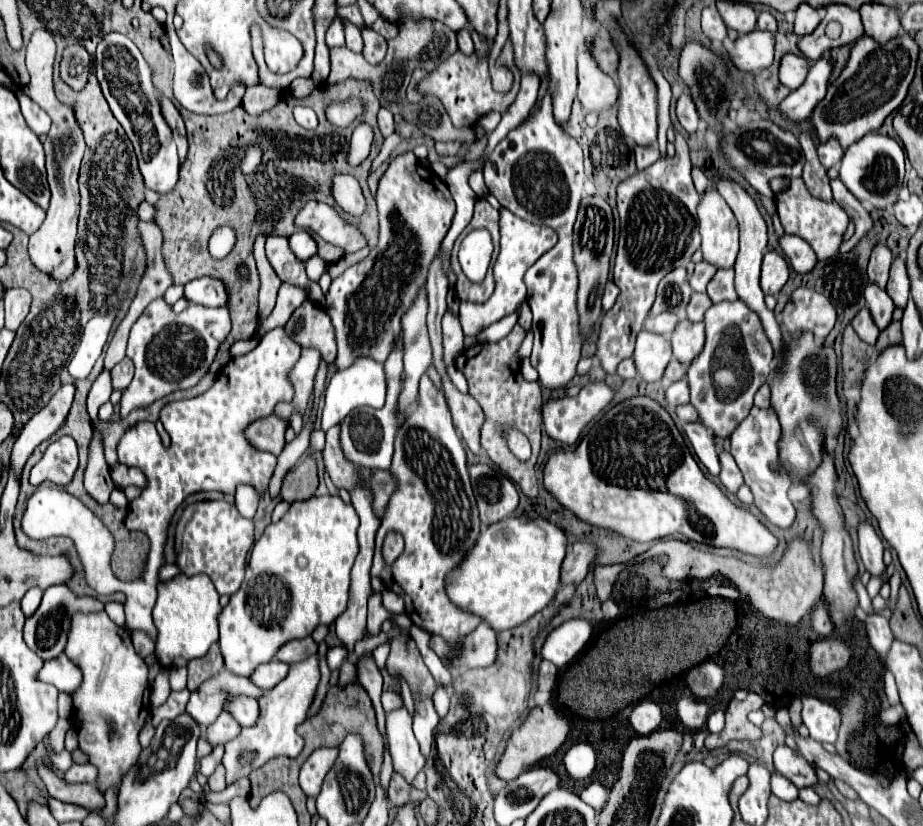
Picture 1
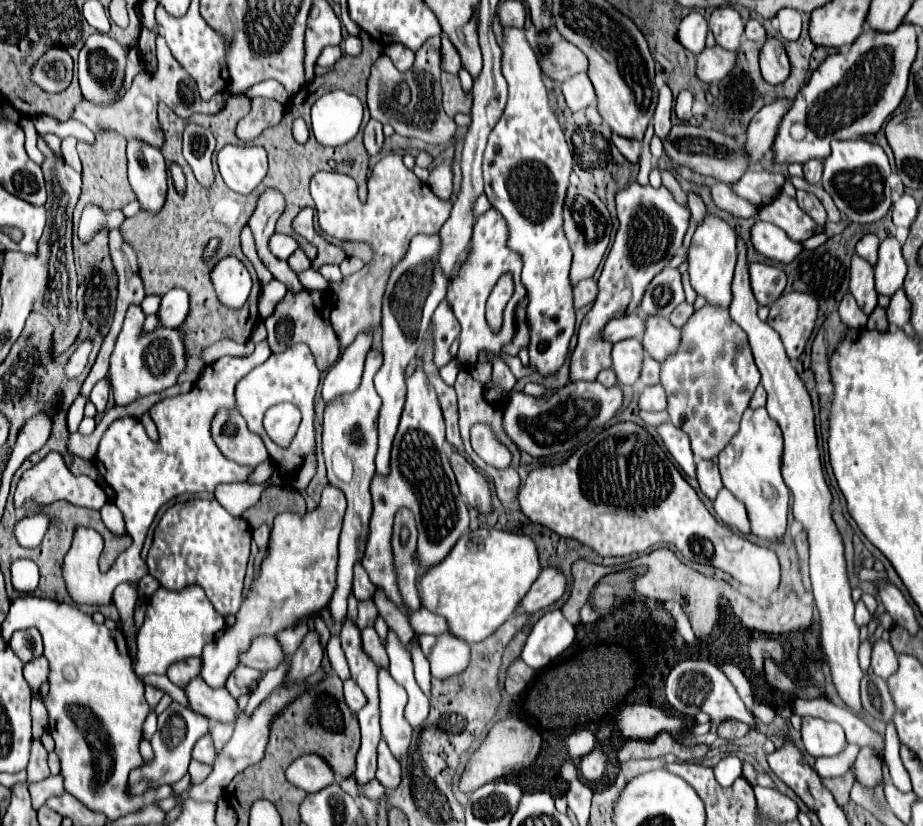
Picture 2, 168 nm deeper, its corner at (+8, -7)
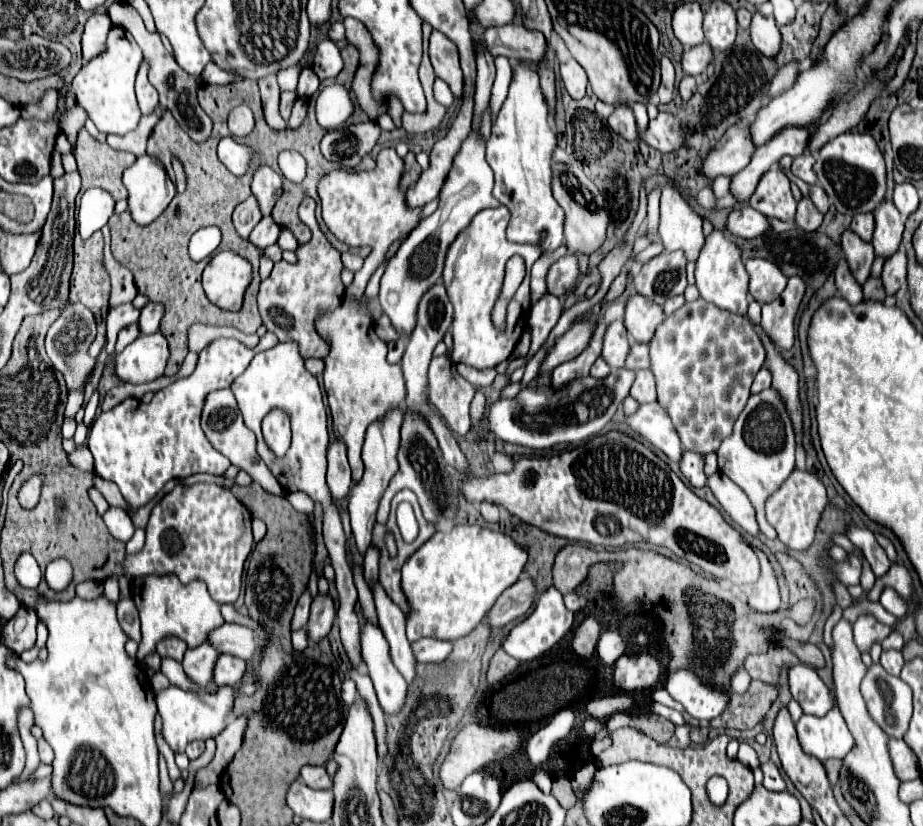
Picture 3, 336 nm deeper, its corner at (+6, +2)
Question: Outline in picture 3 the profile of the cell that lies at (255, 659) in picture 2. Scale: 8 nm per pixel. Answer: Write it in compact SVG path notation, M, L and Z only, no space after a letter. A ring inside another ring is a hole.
M222 624L208 634L206 642L214 646L220 654L232 654L242 660L250 660L256 652L254 632L240 624Z

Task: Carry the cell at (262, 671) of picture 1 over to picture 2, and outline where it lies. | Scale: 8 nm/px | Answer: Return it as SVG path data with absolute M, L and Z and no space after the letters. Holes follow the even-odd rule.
M240 665L240 669L236 669L232 673L232 677L228 677L228 691L232 693L234 699L242 697L242 695L248 695L256 689L258 681L260 681L262 673L258 669L252 669L252 667L246 667L246 665Z

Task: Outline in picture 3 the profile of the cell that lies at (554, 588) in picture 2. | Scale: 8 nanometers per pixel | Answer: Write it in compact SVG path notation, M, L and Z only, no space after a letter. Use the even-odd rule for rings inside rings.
M522 576L506 592L502 592L502 596L488 610L484 622L490 624L490 628L494 630L494 628L502 628L508 622L524 616L534 602L534 590L536 590L534 582L526 580L526 576Z

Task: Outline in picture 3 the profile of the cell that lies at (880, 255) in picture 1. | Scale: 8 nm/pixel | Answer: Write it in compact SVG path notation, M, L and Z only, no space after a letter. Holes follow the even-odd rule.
M858 214L858 216L854 216L850 228L852 228L862 240L870 242L870 240L872 240L872 232L874 232L874 216L872 216L872 214Z

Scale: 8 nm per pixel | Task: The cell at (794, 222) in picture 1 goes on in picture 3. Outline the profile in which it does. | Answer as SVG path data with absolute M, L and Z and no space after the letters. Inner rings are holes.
M770 168L758 182L750 206L762 212L764 216L774 216L784 222L794 220L796 200L790 192L790 180L780 168Z

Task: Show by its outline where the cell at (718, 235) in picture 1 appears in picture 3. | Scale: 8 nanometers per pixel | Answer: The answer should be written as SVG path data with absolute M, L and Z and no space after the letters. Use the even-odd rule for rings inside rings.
M714 230L710 236L706 236L706 244L698 256L696 288L706 302L712 302L714 306L728 310L732 314L740 314L740 316L746 314L746 308L748 308L748 274L744 270L738 246L734 242L726 240L726 236L718 230Z

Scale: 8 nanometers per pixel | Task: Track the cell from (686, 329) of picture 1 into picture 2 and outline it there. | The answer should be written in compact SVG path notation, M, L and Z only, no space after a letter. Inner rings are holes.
M648 317L646 319L646 333L642 337L642 345L648 355L656 361L664 361L668 355L676 353L680 347L680 329L676 329L664 317Z

